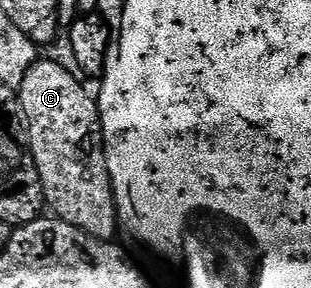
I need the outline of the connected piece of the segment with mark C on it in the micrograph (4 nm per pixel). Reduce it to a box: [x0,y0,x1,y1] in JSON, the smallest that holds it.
[19,57,119,240]

